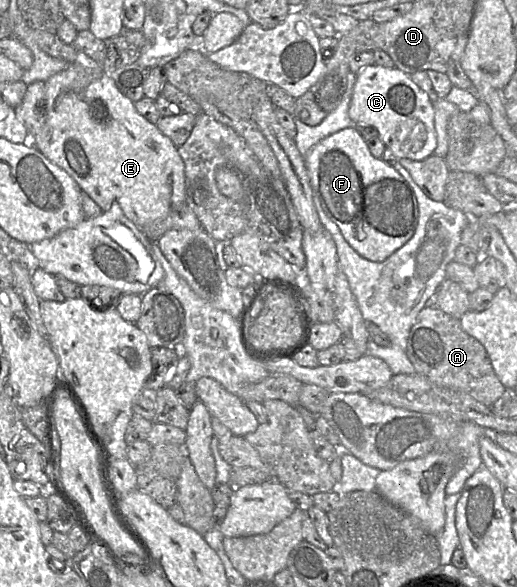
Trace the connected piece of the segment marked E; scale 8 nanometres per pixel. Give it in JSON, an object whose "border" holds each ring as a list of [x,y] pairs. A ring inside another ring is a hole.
{"border":[[[77,52],[75,61],[67,69],[53,75],[46,82],[47,119],[36,135],[31,137],[39,149],[50,161],[65,170],[79,185],[83,193],[88,194],[93,201],[104,211],[112,207],[119,207],[125,216],[131,220],[146,235],[151,225],[158,220],[163,220],[174,208],[181,208],[186,204],[185,165],[178,153],[177,147],[171,139],[164,135],[155,124],[149,122],[135,108],[134,102],[126,97],[116,86],[112,77],[105,72],[102,65],[97,63],[83,52]]]}

